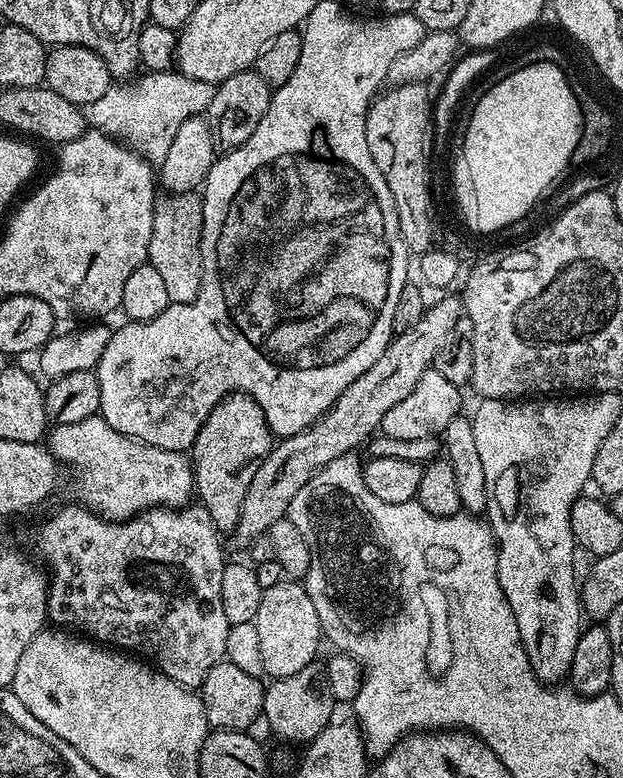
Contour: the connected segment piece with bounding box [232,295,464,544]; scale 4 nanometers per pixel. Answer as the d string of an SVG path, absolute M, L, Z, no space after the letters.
M456 295L446 296L433 307L427 307L424 316L418 322L404 332L397 333L386 350L382 352L378 362L374 362L365 374L356 378L343 391L338 399L331 405L327 412L323 414L310 427L300 431L296 435L283 437L277 441L271 451L268 452L258 468L254 479L250 482L250 487L243 498L242 514L239 515L239 526L232 533L233 539L237 539L242 544L249 544L254 537L265 535L272 528L275 522L285 519L288 513L290 502L293 501L294 495L302 490L303 486L313 477L325 468L335 458L349 455L352 451L358 449L379 429L381 420L386 416L386 411L397 402L402 402L406 395L414 390L422 374L435 363L436 356L441 352L443 346L446 346L452 337L454 326L463 316L463 301Z

